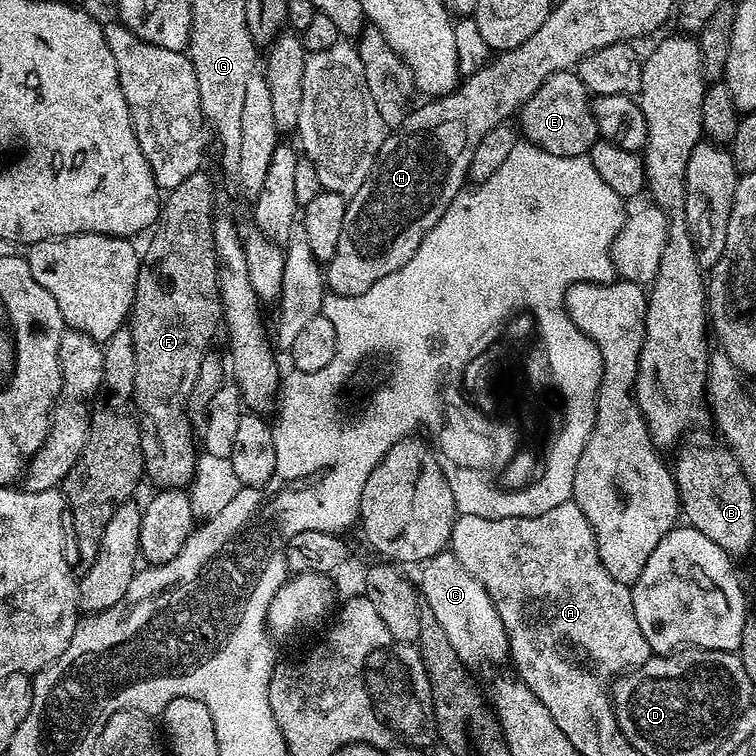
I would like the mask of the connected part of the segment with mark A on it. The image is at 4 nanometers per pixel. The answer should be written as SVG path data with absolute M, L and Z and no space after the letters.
M575 500L562 502L558 506L554 506L554 510L546 510L546 514L541 514L538 517L489 519L478 518L473 514L457 515L450 541L450 551L458 558L458 562L462 562L462 566L466 566L466 570L470 570L470 574L474 574L474 578L478 578L478 582L482 582L482 586L486 586L486 594L490 594L490 598L498 610L498 618L502 618L502 626L506 626L508 631L508 650L511 663L514 666L526 666L528 658L534 656L536 646L544 646L544 642L548 646L550 640L556 642L564 636L581 641L583 645L587 645L590 652L595 653L596 657L608 659L612 663L635 666L645 664L649 656L653 655L646 638L642 638L642 629L638 627L638 618L634 618L631 587L610 578L610 570L606 570L606 566L602 566L602 562L598 558L598 542L594 530L590 526L586 514L582 514L582 510L576 505Z

